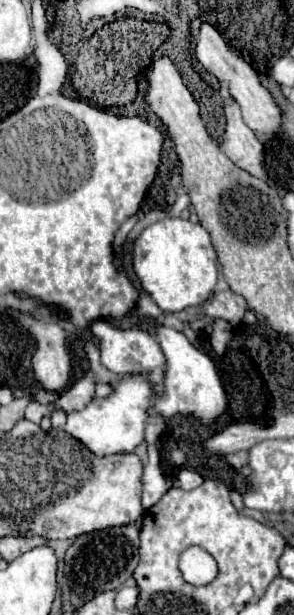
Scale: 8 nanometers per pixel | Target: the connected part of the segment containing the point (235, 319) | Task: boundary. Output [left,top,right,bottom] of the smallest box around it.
[202,289,248,325]

